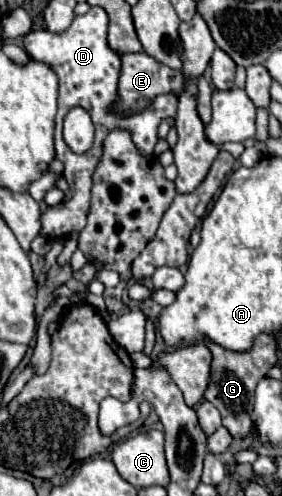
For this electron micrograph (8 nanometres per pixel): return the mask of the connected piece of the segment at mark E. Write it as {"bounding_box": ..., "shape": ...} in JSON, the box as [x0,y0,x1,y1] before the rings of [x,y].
{"bounding_box":[111,54,181,116],"shape":[[[123,54],[121,56],[121,74],[119,74],[119,100],[111,104],[111,110],[119,116],[131,116],[147,110],[159,94],[179,94],[181,92],[181,72],[171,70],[165,64],[155,62],[149,54]]]}

